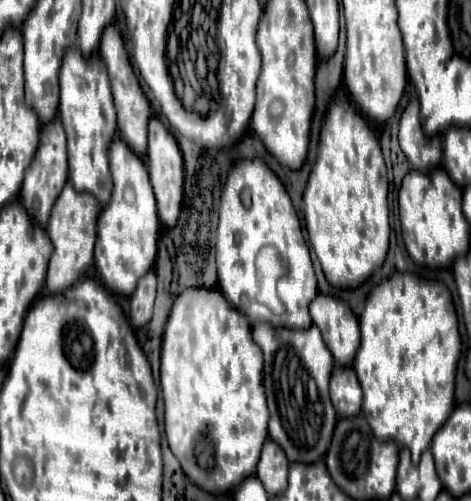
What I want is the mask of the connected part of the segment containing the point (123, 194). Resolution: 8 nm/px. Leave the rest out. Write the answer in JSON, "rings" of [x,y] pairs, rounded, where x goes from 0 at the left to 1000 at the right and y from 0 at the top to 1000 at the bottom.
{"rings":[[[240,277],[231,289],[231,333],[240,353],[240,381],[227,409],[219,409],[206,441],[202,529],[236,581],[278,589],[291,561],[325,533],[333,509],[338,433],[329,421],[329,389],[316,365],[312,333],[295,309],[287,309],[270,285]]]}

